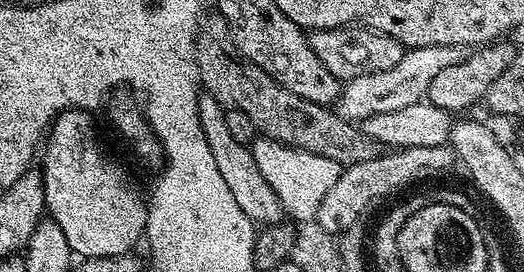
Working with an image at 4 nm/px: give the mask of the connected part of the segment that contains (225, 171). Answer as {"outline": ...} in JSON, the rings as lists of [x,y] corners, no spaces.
{"outline":[[[205,93],[199,94],[200,125],[204,129],[204,137],[207,138],[208,147],[212,151],[213,160],[216,161],[220,177],[232,191],[236,204],[255,225],[275,224],[279,222],[280,216],[283,214],[280,201],[276,197],[276,193],[272,193],[272,185],[268,185],[268,181],[264,181],[264,173],[260,173],[260,165],[256,165],[253,150],[247,144],[236,141],[236,137],[232,137],[231,131],[228,130],[226,113],[227,108],[212,96]]]}

